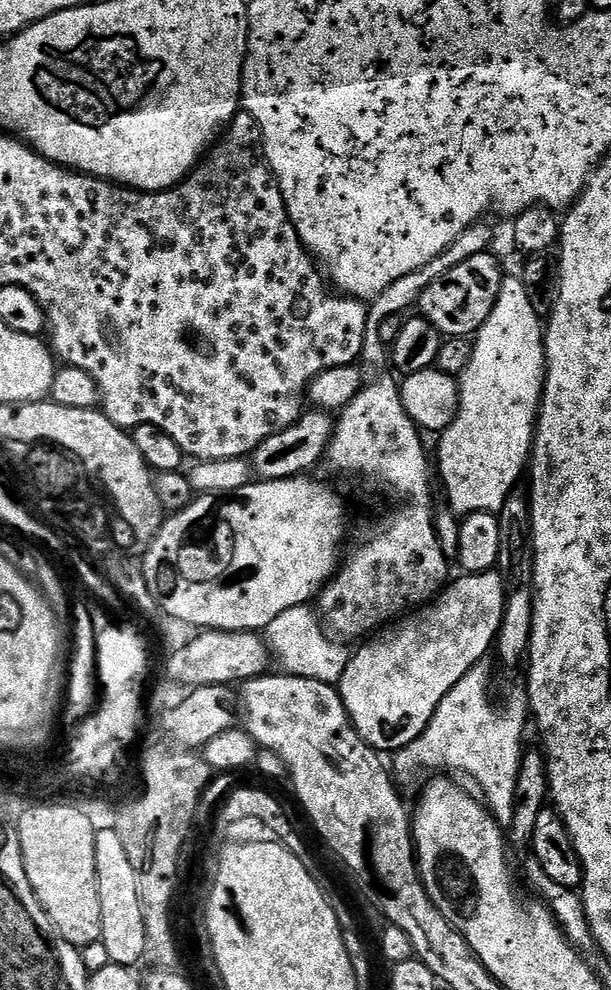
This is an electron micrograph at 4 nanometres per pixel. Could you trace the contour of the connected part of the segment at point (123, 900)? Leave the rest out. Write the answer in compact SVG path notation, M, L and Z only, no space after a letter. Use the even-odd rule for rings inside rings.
M101 827L94 842L94 858L98 870L98 898L102 898L102 938L101 942L110 953L113 964L135 969L139 960L148 954L146 946L146 918L142 914L142 898L138 898L138 878L122 838L115 827Z

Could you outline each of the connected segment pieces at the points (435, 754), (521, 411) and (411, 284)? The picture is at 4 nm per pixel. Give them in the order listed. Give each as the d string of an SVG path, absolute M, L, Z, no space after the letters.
M481 662L475 664L474 667L464 675L462 682L458 682L458 686L454 686L454 690L450 690L450 694L446 694L446 698L442 698L442 702L438 706L438 710L434 710L434 718L430 718L430 722L426 726L426 730L422 730L422 734L418 738L414 738L414 742L410 742L410 746L401 748L399 752L395 753L394 760L396 760L396 768L394 764L394 776L398 781L401 789L407 790L415 780L423 781L425 779L424 772L432 772L428 774L440 774L443 768L449 768L450 771L465 772L468 776L477 776L480 779L480 784L484 788L497 788L498 791L492 796L491 807L493 809L504 807L505 810L511 809L516 802L516 787L520 778L520 769L524 767L524 757L526 755L526 747L524 748L524 727L530 724L530 705L528 697L523 691L516 692L513 696L508 696L504 700L504 704L492 704L492 668L488 662Z
M507 275L498 301L473 339L471 367L458 376L460 410L456 420L444 429L440 440L440 476L444 479L447 507L461 517L477 512L503 513L508 495L516 488L538 440L540 406L548 375L548 355L544 352L542 319L536 314L521 277Z
M480 220L472 224L438 258L432 259L431 262L424 267L420 267L414 274L408 274L404 278L398 279L398 281L388 286L382 294L376 296L375 300L371 301L367 314L366 334L364 335L363 363L368 363L372 368L385 367L387 369L389 367L390 352L382 342L382 322L386 322L387 318L401 315L404 308L415 307L426 287L430 286L432 282L449 273L455 266L466 262L467 258L472 258L476 254L487 251L492 246L490 244L494 238L494 232L490 225L484 223L488 222Z

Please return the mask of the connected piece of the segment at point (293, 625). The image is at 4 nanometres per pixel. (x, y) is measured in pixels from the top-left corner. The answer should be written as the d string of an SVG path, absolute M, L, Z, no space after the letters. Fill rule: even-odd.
M306 604L278 614L278 618L274 618L266 630L266 639L271 651L280 655L280 664L284 667L281 669L290 676L301 676L336 686L350 659L349 649L344 649L345 645L339 639L329 635L317 609Z

